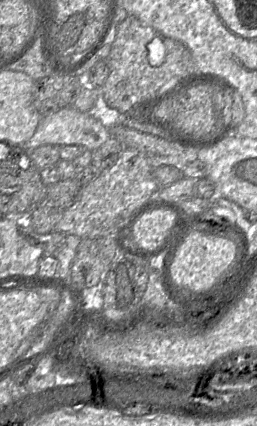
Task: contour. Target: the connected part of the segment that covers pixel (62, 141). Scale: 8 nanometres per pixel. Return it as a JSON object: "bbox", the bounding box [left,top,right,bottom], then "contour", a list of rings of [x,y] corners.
{"bbox":[25,106,111,151],"contour":[[[66,106],[54,113],[42,116],[34,135],[25,146],[34,150],[43,145],[78,145],[95,151],[110,137],[111,130],[104,126],[100,120],[88,112],[81,112],[73,106]]]}

